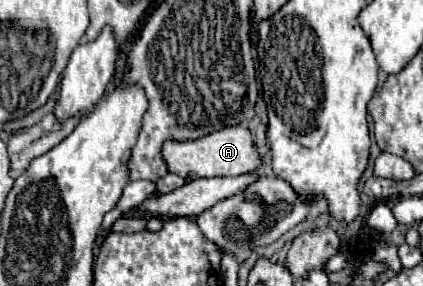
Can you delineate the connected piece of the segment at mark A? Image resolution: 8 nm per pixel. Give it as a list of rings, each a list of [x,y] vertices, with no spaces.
[[[244,125],[226,127],[220,131],[214,131],[206,137],[200,137],[196,141],[166,141],[164,143],[164,161],[168,163],[170,171],[184,177],[184,179],[200,179],[200,177],[236,177],[244,173],[252,173],[262,165],[260,153],[254,145],[252,133]]]

